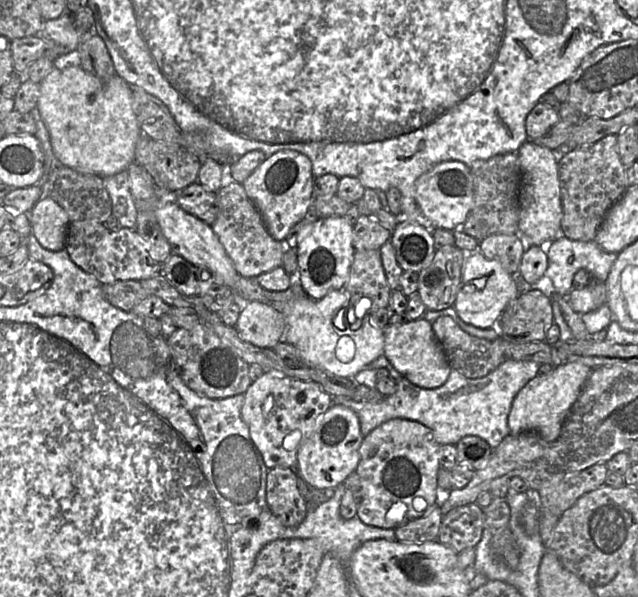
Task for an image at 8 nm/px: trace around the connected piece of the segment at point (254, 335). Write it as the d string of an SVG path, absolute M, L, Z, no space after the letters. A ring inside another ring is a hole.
M245 302L235 326L239 337L259 348L274 349L284 341L283 315L269 304Z

